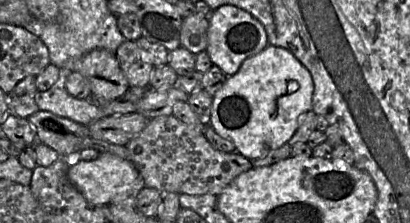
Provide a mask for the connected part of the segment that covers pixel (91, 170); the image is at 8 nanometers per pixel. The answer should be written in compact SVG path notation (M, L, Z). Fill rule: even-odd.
M102 152L92 161L78 160L68 169L70 182L84 195L86 200L94 205L109 205L119 203L130 196L137 196L145 187L137 168L130 160L108 152Z

